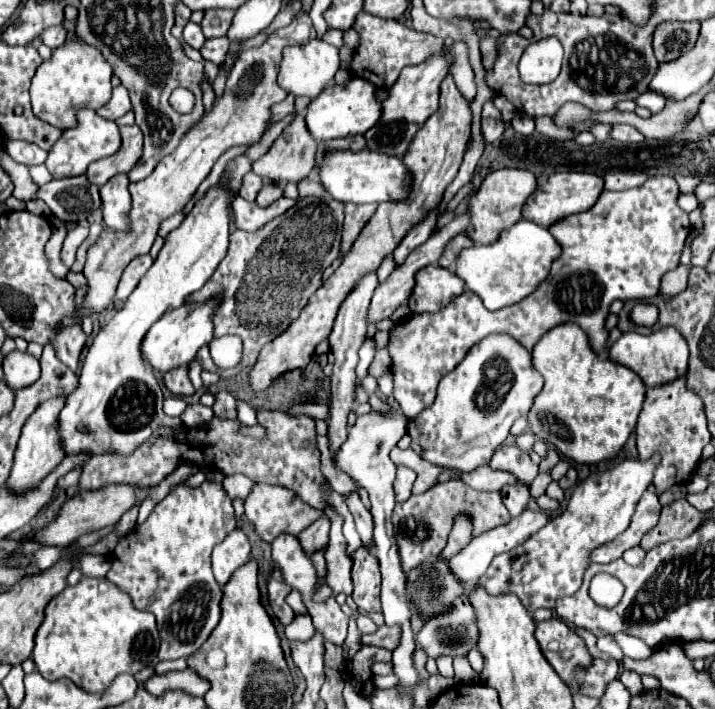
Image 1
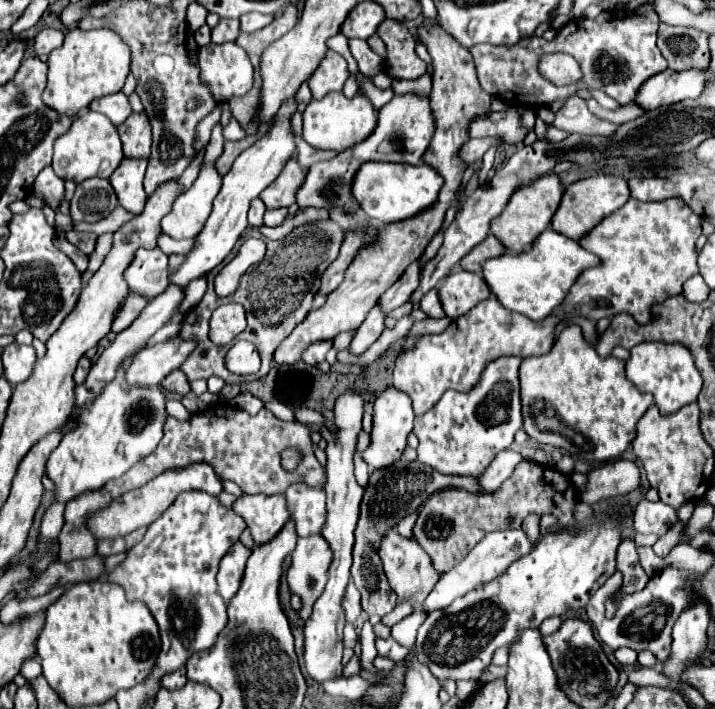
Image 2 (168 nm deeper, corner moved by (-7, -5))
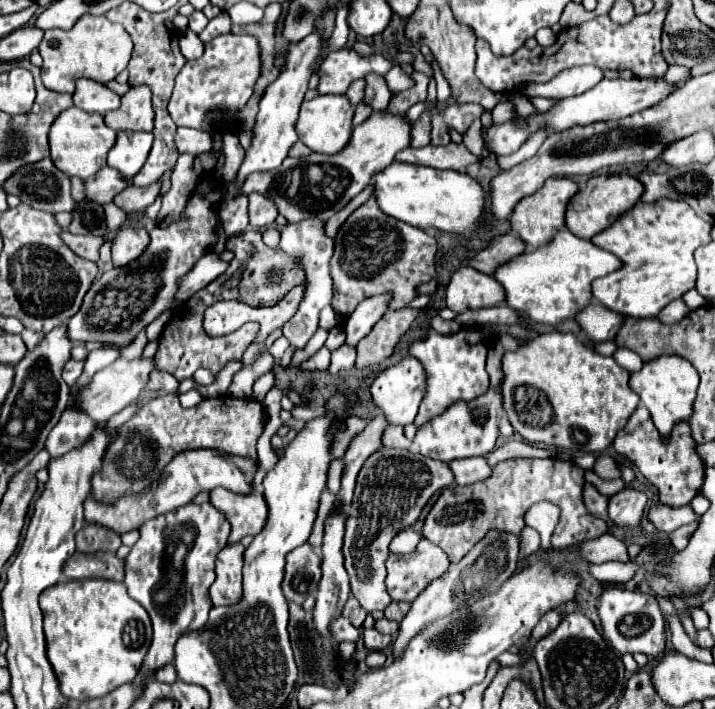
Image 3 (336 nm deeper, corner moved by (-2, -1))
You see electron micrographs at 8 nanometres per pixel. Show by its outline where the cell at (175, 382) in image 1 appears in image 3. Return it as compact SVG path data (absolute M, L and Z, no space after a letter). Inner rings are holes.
M153 371L145 391L151 391L155 395L167 395L167 393L175 393L177 387L179 387L179 381L175 377L171 377L171 373Z

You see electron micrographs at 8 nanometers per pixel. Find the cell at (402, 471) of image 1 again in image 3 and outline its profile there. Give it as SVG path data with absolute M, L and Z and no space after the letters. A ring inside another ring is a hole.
M407 529L407 531L401 531L395 539L393 539L393 543L391 543L391 547L389 547L389 551L391 553L395 553L395 555L409 555L409 553L413 553L415 551L415 547L417 547L417 543L419 543L419 533L417 531L413 531L413 529Z

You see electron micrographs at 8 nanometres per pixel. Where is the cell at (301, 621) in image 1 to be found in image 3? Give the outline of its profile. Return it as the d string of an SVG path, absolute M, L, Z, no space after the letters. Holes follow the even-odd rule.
M309 543L293 549L287 555L285 577L283 577L283 595L287 601L303 605L303 601L315 593L321 579L321 559L311 549Z

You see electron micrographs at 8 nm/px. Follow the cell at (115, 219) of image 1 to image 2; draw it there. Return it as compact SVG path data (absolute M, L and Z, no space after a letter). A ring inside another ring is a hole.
M122 159L118 169L110 175L110 185L116 191L118 205L134 215L142 213L148 199L146 191L142 189L146 163L146 159Z

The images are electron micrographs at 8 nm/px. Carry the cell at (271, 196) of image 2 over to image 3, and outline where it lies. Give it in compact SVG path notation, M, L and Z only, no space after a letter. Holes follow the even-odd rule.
M253 193L249 197L249 225L253 229L267 229L275 223L277 207L273 201L267 201L265 197Z

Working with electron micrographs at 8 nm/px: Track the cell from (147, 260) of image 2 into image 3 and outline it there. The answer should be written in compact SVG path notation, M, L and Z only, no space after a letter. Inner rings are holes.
M125 225L121 227L111 243L111 253L113 253L113 265L123 267L137 259L143 249L149 245L149 233L145 227L133 227Z

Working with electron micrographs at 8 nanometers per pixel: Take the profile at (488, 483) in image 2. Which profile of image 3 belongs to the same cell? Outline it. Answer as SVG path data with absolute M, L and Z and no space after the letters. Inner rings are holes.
M467 457L467 459L455 459L447 463L449 469L455 475L457 485L471 485L475 481L483 481L491 475L491 469L487 467L485 457Z

